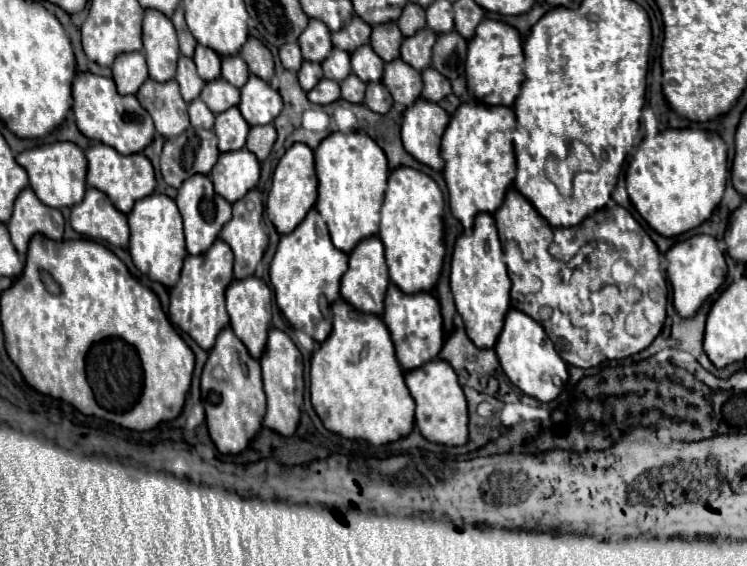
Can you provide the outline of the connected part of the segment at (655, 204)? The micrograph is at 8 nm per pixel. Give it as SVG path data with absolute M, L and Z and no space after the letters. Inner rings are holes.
M667 129L655 137L645 137L627 167L627 193L639 215L663 237L677 237L707 221L719 205L730 173L727 147L719 133L705 129Z

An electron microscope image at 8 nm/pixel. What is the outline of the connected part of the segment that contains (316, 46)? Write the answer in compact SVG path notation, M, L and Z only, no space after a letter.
M311 19L307 29L299 37L299 47L303 51L305 61L321 63L329 55L329 51L333 49L329 27L323 21Z

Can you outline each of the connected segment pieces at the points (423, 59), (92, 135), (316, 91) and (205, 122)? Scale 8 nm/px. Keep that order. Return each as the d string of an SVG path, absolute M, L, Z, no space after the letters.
M429 27L417 31L413 37L405 37L401 45L401 59L413 65L417 71L423 71L431 65L431 47L435 39L437 33L433 33L433 29Z
M89 71L77 73L73 81L73 113L79 131L87 139L101 141L117 149L121 155L141 153L155 135L153 119L145 113L145 109L141 109L135 95L119 95L111 77L101 77Z
M321 79L317 83L317 87L313 87L307 93L307 97L315 105L329 105L329 103L333 103L333 101L337 101L341 97L339 83L337 81L329 81L329 79Z
M195 99L195 101L189 103L189 117L191 117L191 125L193 127L213 129L215 115L209 111L209 107L201 99Z

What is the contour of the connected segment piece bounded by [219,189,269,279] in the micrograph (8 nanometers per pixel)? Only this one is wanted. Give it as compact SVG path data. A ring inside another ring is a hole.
M257 189L233 203L233 217L219 237L235 253L235 279L253 275L269 243L267 233L263 233L263 203Z

